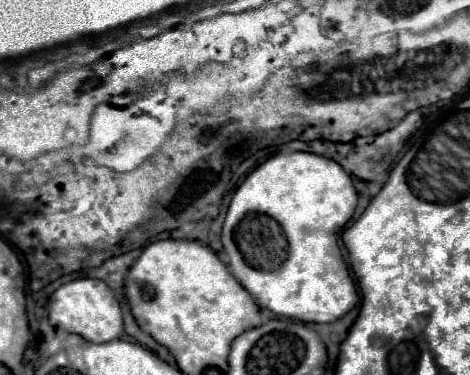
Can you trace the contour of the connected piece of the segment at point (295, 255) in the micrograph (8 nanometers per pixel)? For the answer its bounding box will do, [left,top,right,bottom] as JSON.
[221,152,359,324]

